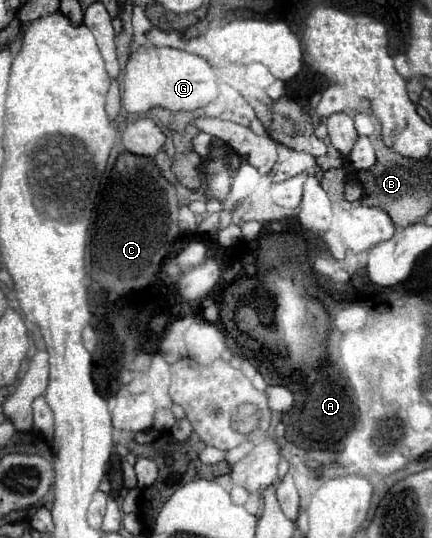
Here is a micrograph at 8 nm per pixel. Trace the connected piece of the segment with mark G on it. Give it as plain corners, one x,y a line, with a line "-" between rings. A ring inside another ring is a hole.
147,44
147,46
139,46
127,62
123,108
131,114
147,112
153,106
161,106
171,112
197,110
213,102
217,94
219,94
217,74
213,66
209,66
207,60
197,54
177,48
159,48

